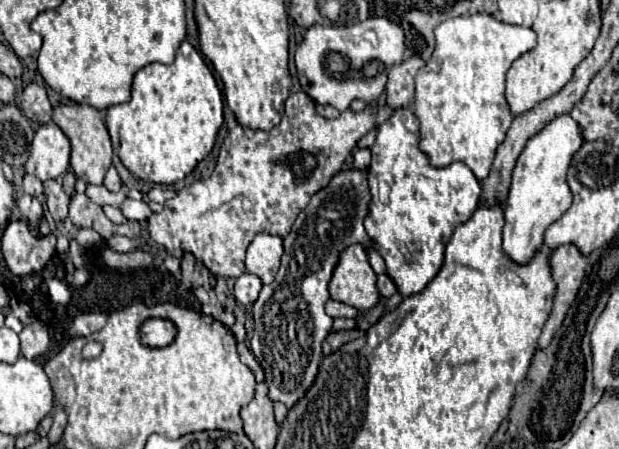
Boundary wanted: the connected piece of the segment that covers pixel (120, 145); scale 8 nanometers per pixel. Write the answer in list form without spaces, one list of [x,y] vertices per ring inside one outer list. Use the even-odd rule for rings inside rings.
[[[183,41],[171,65],[149,63],[133,75],[127,103],[107,111],[107,129],[121,163],[141,181],[173,185],[205,159],[223,123],[223,95],[197,49]]]

